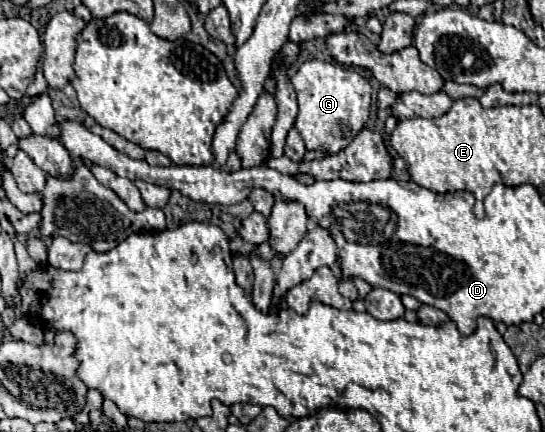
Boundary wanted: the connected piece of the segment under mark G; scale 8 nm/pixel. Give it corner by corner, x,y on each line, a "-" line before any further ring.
308,60
298,68
290,82
298,94
300,106
294,126
302,134
308,150
336,154
352,142
360,128
364,128
370,112
372,86
354,70
322,60

